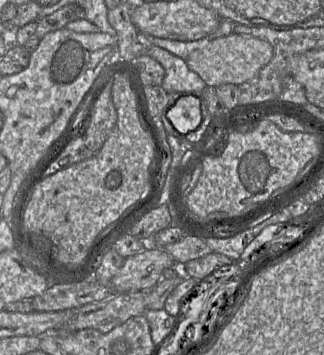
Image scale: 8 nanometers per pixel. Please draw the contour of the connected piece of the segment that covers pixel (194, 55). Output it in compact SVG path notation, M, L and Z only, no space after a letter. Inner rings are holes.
M231 33L211 40L205 47L193 51L186 59L187 66L197 73L207 86L241 85L251 80L273 58L274 50L265 40Z

